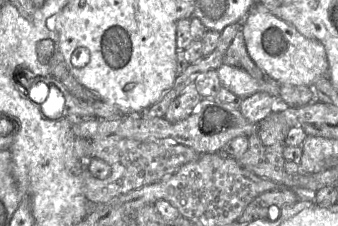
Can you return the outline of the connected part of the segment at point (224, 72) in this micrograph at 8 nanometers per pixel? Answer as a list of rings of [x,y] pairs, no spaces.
[[[225,63],[218,68],[218,75],[222,86],[242,99],[257,92],[266,92],[272,95],[278,103],[279,84],[269,78],[257,80],[251,77],[246,71]]]

